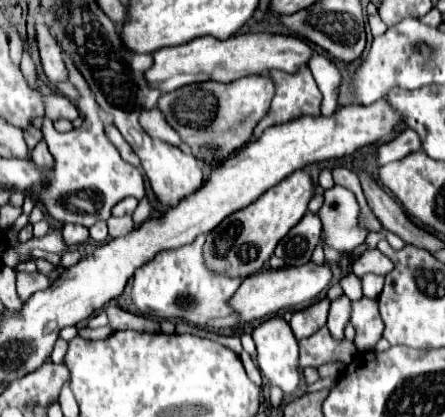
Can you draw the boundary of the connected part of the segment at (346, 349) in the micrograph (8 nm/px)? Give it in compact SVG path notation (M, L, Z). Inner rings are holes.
M320 328L314 336L308 336L300 342L300 368L306 366L322 366L330 360L338 362L350 362L356 354L356 346L348 340L334 340L328 332L328 328Z

